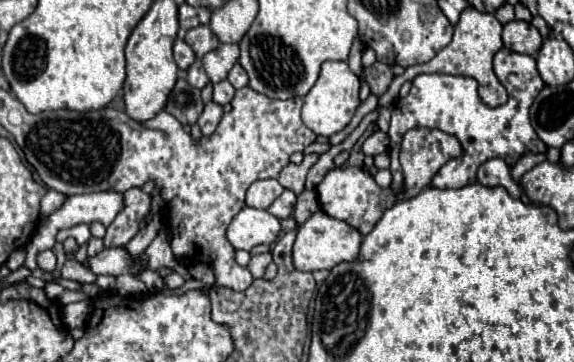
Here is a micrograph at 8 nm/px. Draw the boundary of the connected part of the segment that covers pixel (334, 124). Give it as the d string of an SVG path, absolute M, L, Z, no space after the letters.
M324 62L320 70L320 78L312 86L312 90L304 96L304 108L302 108L302 120L304 124L314 132L322 136L332 136L348 126L352 120L356 108L360 106L360 80L350 70L346 62Z

